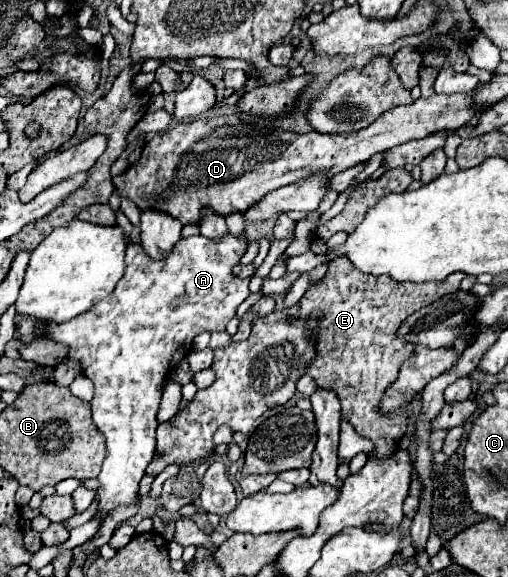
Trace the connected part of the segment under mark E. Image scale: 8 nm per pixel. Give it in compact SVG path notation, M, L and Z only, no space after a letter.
M335 258L327 268L325 278L303 294L299 302L299 318L317 320L319 330L315 336L317 356L307 364L305 374L311 376L319 388L331 386L331 390L339 394L341 422L349 422L359 436L369 438L375 444L373 452L367 454L369 458L391 458L411 422L407 412L379 412L379 402L387 386L397 380L399 366L415 352L411 344L397 338L397 328L419 308L435 302L443 294L455 292L463 278L465 274L451 274L443 282L423 284L389 280L383 288L379 278L363 274L351 266L347 258Z

